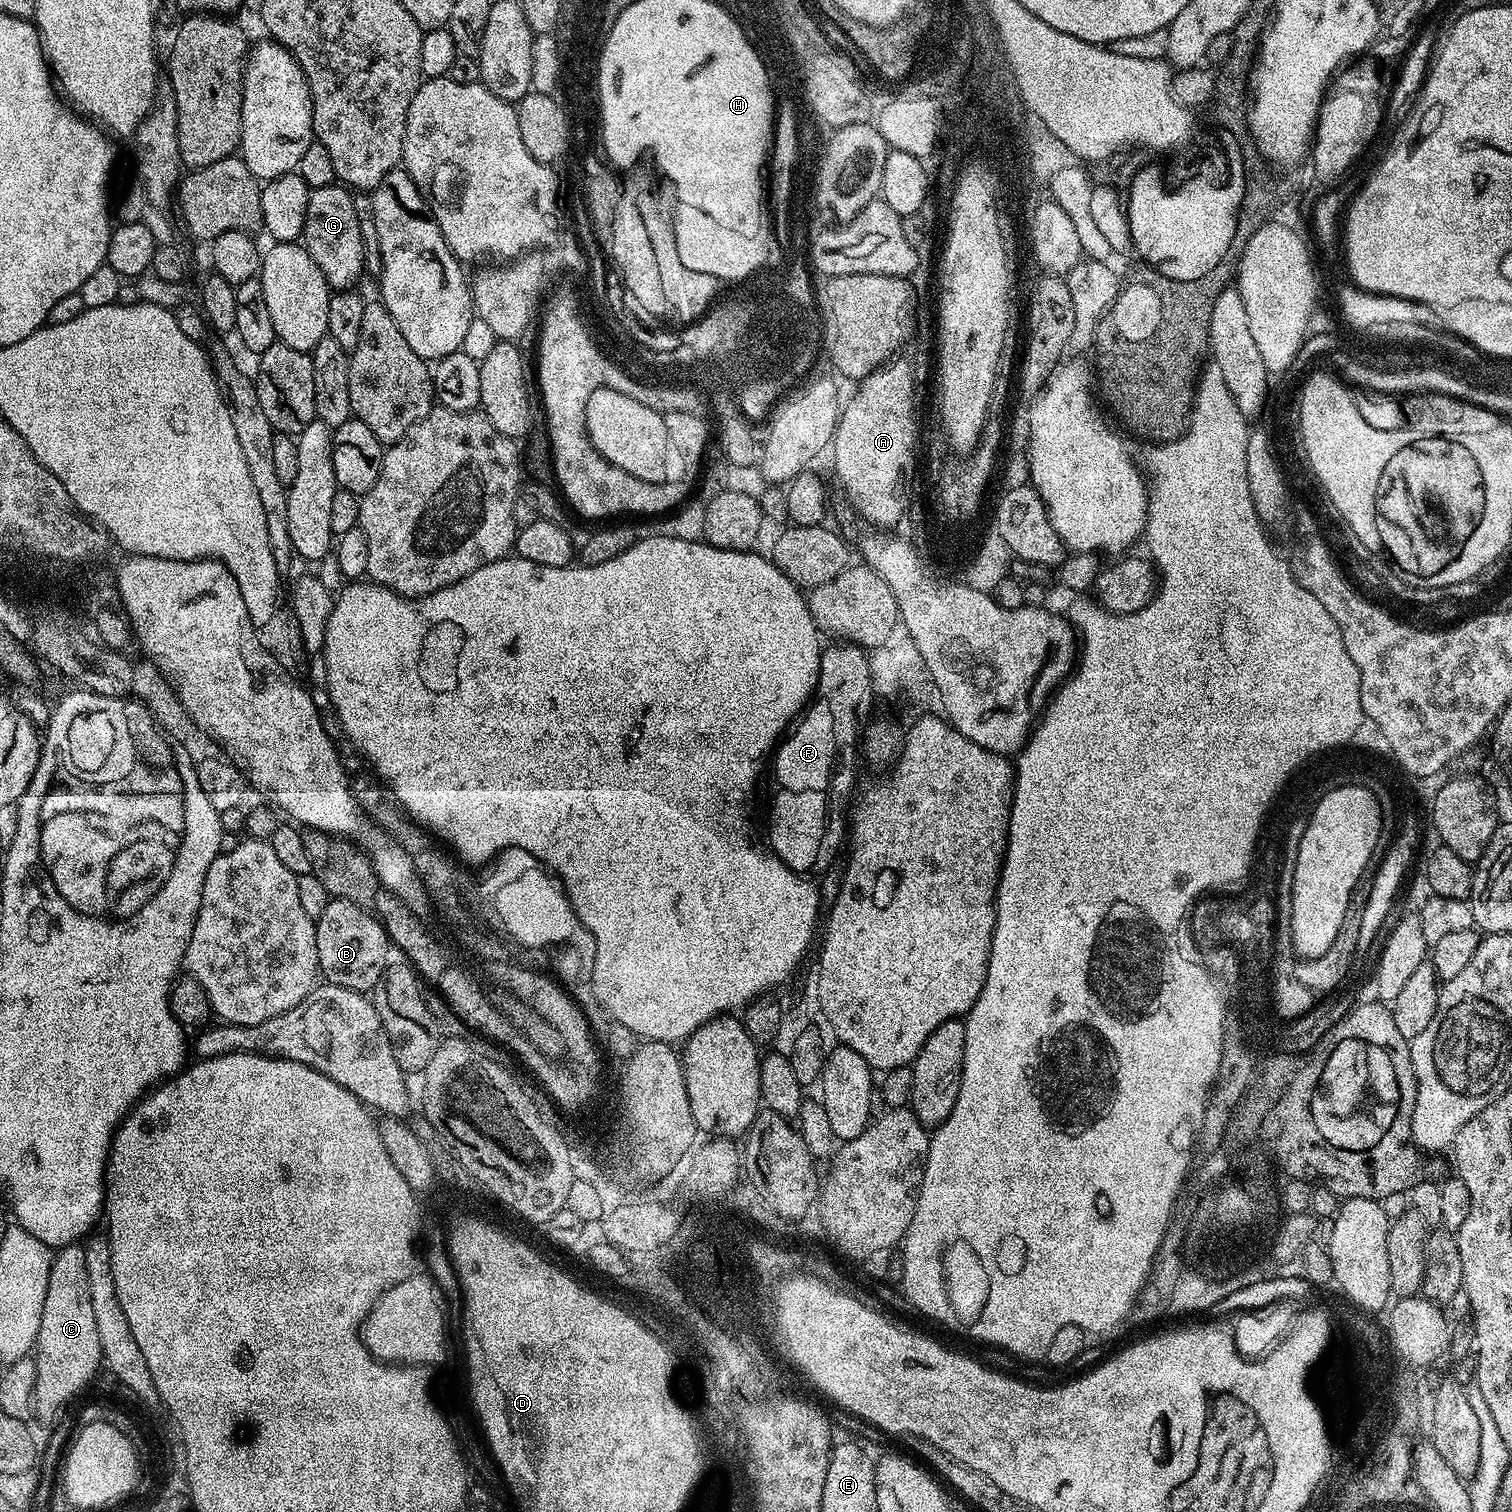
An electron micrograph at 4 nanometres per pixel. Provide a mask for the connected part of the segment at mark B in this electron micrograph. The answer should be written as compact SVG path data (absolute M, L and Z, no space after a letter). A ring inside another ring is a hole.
M329 899L322 918L316 920L316 945L323 979L329 984L337 984L355 992L371 993L376 983L383 978L384 970L390 963L390 957L388 957L390 941L387 930L369 909L360 908L352 901Z

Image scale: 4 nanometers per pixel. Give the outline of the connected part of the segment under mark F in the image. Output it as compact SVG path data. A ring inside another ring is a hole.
M819 699L813 701L797 719L791 732L779 743L772 760L772 767L774 766L774 772L779 782L777 785L788 791L816 790L826 792L833 779L832 762L836 760L836 735L834 734L834 718L831 717L830 704Z

